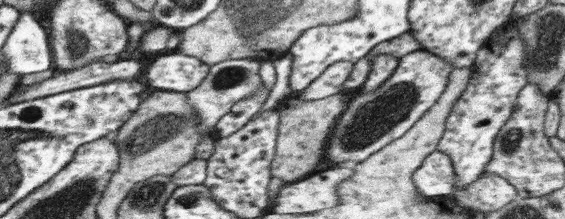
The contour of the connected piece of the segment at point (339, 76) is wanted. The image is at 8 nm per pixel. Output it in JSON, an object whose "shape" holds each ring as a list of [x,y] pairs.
{"shape":[[[337,61],[333,65],[329,65],[319,79],[315,79],[305,91],[299,91],[297,97],[303,99],[325,99],[331,95],[337,95],[341,91],[345,91],[345,81],[349,81],[349,75],[353,71],[353,63],[351,61]]]}

